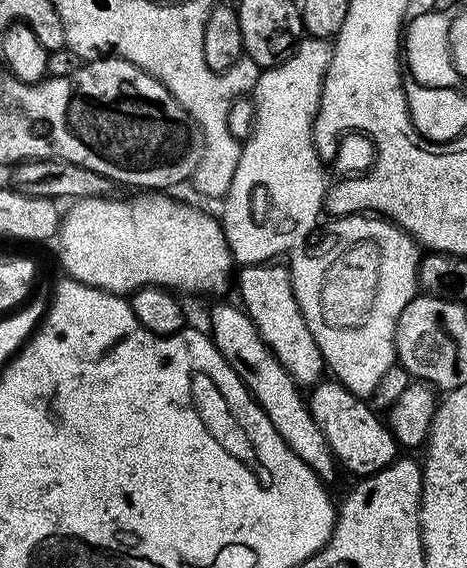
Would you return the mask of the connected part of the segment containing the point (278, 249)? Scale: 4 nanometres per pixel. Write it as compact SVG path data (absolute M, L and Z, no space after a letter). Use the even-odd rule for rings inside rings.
M306 36L297 42L297 48L286 61L264 70L255 82L251 94L253 130L250 131L249 138L244 138L239 167L235 167L235 179L231 179L231 187L223 198L225 210L219 213L219 220L229 249L233 252L233 260L238 266L264 265L280 258L277 257L280 253L289 253L287 268L289 278L293 280L295 299L303 311L303 319L307 319L307 327L311 327L311 335L315 335L315 343L329 343L327 347L333 349L339 347L339 351L327 353L375 355L377 351L387 351L387 355L391 355L391 349L379 347L395 347L395 327L399 323L399 315L403 315L403 307L407 307L407 303L418 296L417 272L423 253L417 242L388 219L370 219L365 215L347 216L347 241L353 241L357 237L379 237L381 245L379 293L377 303L371 311L371 325L367 325L365 329L361 327L361 323L332 325L327 321L327 313L319 308L323 301L323 281L327 277L319 273L323 267L327 267L331 259L329 255L333 255L337 247L333 249L331 243L327 247L316 249L303 248L305 234L316 234L319 229L319 223L313 219L313 201L317 201L317 193L313 193L313 153L317 150L313 142L313 120L321 105L323 83L332 58L333 46L328 40ZM251 187L255 187L255 213L245 211L251 205ZM314 251L316 257L310 256ZM365 341L381 341L381 345Z

